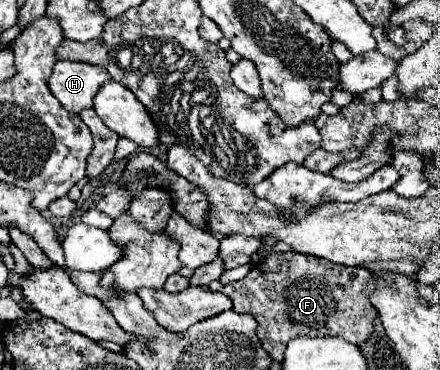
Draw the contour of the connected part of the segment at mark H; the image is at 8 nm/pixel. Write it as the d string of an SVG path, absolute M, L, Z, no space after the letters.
M57 61L47 85L69 113L81 113L81 109L93 107L97 89L109 79L109 73L105 73L105 69L99 65L81 61Z

